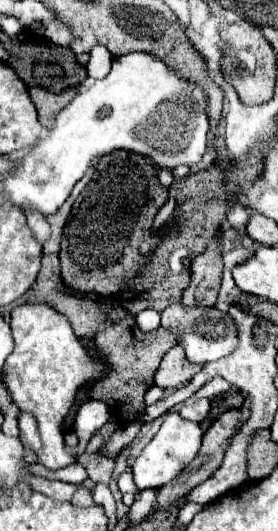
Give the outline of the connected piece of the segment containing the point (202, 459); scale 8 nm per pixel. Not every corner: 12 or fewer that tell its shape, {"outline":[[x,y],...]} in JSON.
{"outline":[[240,409],[222,413],[198,455],[168,485],[156,509],[168,509],[222,465],[238,433]]}

